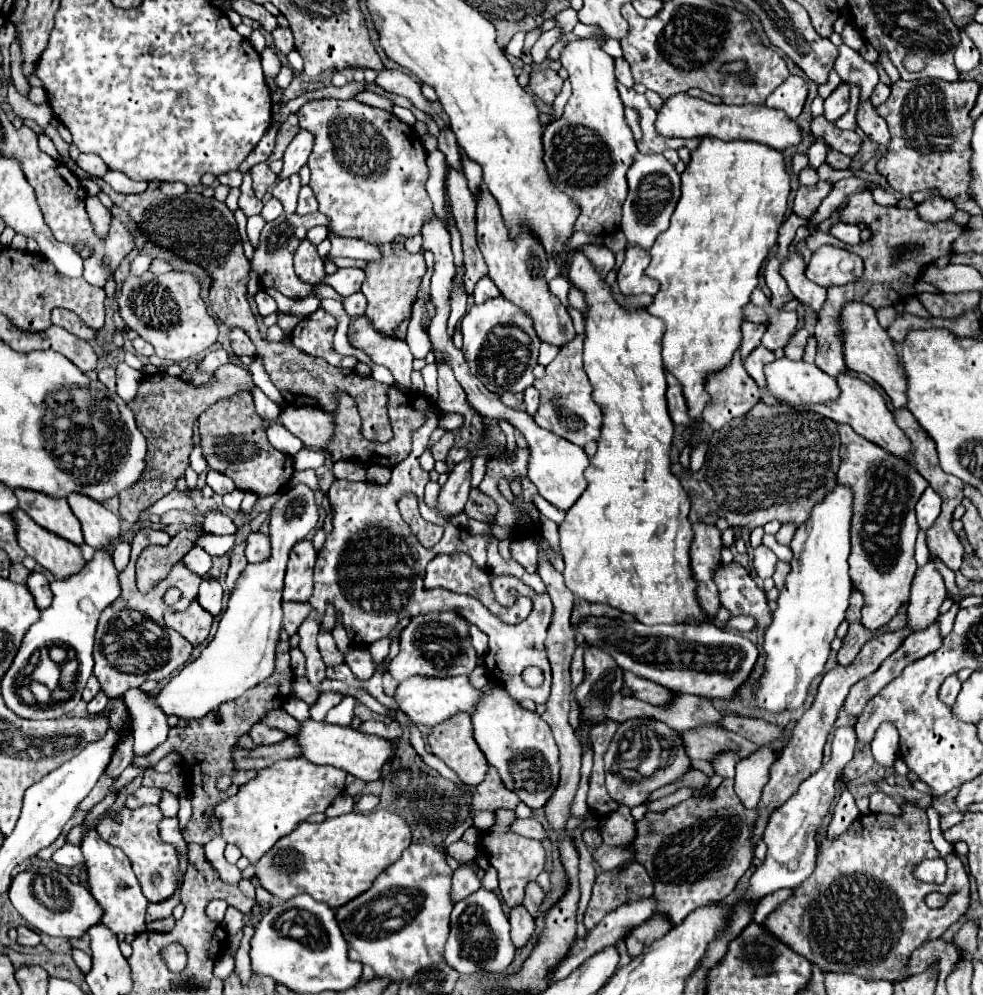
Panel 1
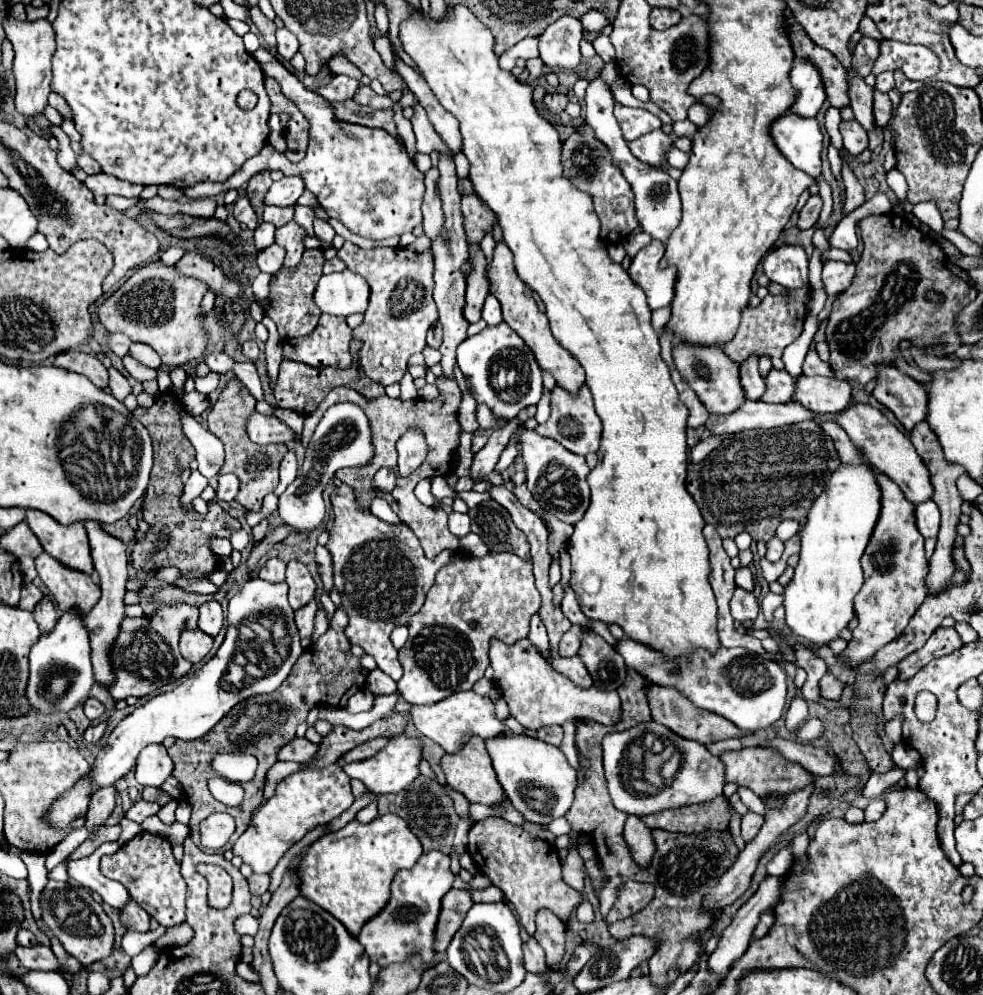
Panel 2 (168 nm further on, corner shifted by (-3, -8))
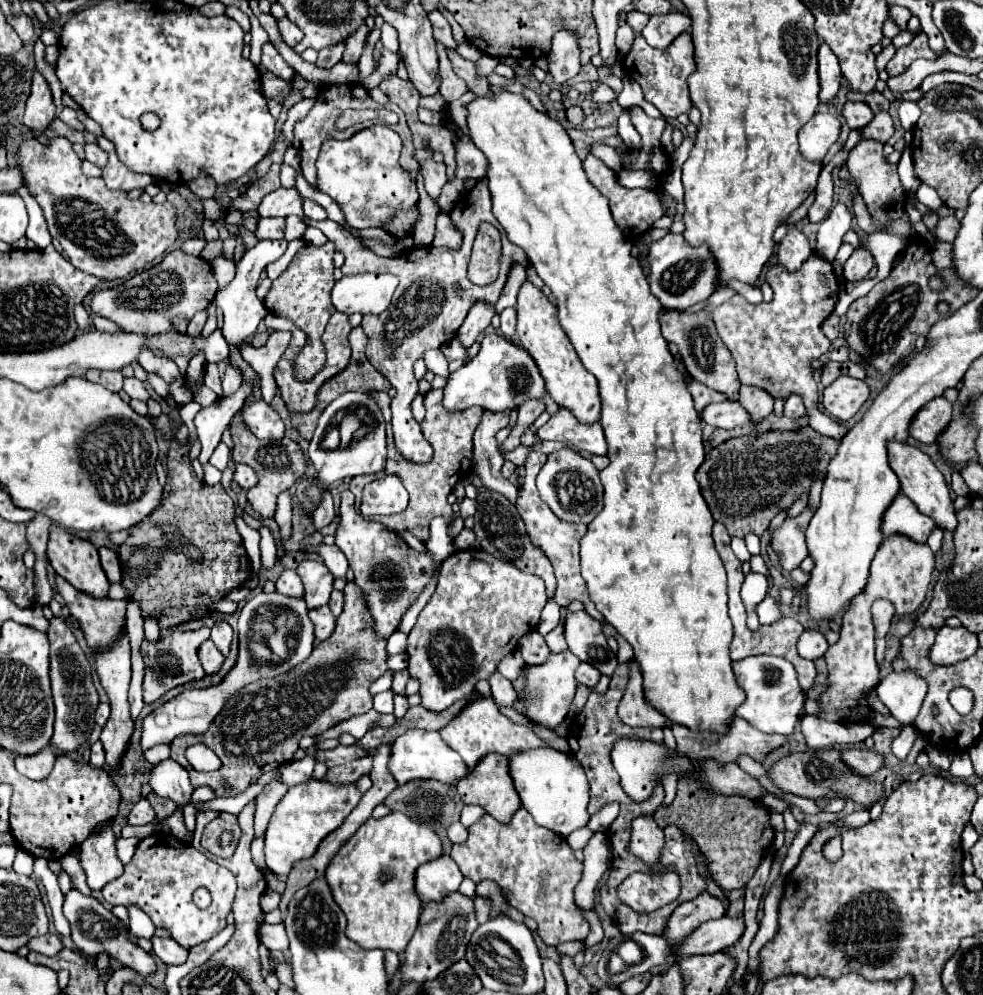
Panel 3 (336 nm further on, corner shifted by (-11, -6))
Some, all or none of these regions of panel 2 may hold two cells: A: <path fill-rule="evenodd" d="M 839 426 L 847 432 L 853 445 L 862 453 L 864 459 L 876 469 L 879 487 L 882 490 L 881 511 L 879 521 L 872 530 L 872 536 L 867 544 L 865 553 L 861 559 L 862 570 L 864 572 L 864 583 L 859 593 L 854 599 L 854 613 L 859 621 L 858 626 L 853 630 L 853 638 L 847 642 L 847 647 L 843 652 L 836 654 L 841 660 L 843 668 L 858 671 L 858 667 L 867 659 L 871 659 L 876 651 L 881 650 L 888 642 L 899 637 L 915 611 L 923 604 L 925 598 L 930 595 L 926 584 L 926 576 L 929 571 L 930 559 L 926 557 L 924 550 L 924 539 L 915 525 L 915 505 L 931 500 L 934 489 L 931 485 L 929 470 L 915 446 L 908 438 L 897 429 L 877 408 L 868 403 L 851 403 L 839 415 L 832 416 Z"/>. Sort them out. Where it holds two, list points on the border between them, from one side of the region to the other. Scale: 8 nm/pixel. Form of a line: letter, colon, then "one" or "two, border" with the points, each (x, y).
A: two, border (876, 471), (886, 475), (914, 505)

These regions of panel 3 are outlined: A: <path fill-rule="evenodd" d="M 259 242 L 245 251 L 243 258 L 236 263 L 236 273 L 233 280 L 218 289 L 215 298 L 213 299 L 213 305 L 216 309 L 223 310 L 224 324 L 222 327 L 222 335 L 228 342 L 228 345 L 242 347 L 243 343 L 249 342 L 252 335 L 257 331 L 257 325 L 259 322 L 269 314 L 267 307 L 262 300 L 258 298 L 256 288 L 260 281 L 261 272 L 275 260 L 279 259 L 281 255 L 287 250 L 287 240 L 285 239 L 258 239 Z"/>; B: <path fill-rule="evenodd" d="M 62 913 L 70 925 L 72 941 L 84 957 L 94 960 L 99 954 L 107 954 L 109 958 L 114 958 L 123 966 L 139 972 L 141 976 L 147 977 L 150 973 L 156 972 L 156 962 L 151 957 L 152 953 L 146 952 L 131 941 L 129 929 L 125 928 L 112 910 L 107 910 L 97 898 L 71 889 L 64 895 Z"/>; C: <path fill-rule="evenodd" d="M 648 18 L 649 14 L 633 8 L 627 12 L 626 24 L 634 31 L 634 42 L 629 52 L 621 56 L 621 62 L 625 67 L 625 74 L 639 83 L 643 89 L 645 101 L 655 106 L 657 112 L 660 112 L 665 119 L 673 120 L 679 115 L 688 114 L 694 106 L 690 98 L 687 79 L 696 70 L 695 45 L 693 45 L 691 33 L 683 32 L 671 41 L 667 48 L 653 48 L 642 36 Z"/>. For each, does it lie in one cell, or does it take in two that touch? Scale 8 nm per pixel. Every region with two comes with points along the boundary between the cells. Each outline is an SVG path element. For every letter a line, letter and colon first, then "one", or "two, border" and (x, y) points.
A: one
B: one
C: one

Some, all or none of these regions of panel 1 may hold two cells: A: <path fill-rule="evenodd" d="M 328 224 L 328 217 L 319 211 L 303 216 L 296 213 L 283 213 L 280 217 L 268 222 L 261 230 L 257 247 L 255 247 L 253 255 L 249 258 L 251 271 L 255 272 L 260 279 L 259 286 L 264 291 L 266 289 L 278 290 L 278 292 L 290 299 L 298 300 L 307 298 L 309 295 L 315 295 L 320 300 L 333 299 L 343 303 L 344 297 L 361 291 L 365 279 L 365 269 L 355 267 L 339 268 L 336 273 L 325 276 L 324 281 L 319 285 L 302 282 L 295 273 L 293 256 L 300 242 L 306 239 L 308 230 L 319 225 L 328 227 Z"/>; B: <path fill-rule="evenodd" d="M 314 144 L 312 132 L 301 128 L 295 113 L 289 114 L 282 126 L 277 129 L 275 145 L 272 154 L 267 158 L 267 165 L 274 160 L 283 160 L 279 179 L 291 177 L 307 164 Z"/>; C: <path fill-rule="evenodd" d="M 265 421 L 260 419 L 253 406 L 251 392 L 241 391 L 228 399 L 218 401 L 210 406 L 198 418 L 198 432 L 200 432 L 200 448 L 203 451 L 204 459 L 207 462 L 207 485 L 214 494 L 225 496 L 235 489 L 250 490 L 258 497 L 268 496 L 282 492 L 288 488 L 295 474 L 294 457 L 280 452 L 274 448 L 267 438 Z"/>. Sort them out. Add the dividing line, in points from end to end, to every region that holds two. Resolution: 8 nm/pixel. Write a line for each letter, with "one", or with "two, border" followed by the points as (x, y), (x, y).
A: two, border (320, 283), (328, 284), (343, 297)
B: two, border (300, 127), (285, 147), (281, 158)
C: two, border (208, 470), (217, 470), (224, 473), (233, 481), (236, 488)

